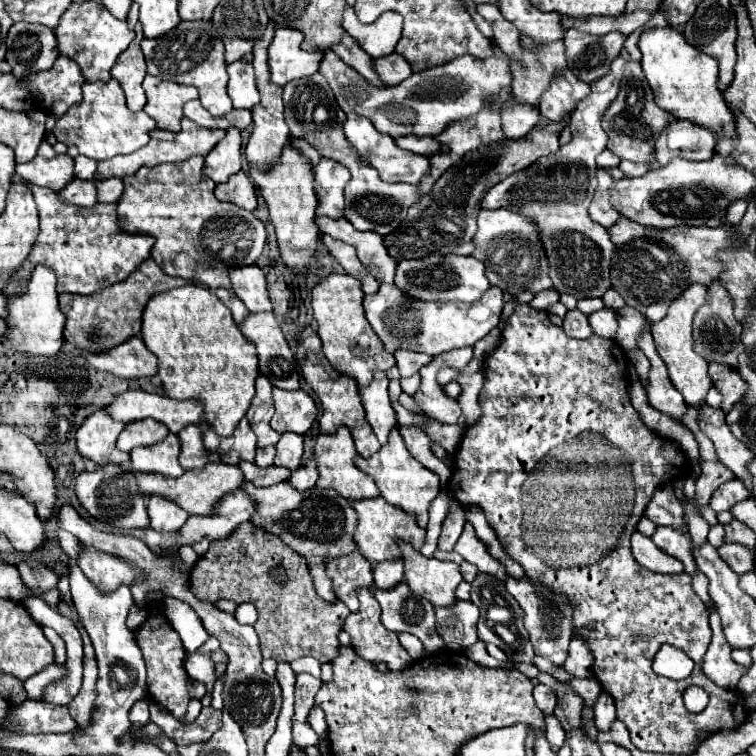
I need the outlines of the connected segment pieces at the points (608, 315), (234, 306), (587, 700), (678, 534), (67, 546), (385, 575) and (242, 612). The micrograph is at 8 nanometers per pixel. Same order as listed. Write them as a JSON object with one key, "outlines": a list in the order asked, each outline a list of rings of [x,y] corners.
{"outlines":[[[[601,309],[589,315],[589,327],[593,329],[595,335],[605,337],[605,339],[615,339],[617,333],[617,319],[611,309]]],[[[219,289],[219,291],[215,291],[215,295],[231,309],[231,313],[233,313],[233,319],[235,319],[235,323],[241,323],[247,315],[249,315],[249,311],[245,309],[245,305],[243,305],[243,301],[235,295],[235,293],[227,293],[227,289]]],[[[591,676],[587,678],[574,678],[569,681],[571,689],[583,698],[584,708],[593,708],[597,702],[597,698],[602,692],[599,681]]],[[[657,527],[655,533],[651,535],[651,539],[659,545],[661,551],[677,557],[683,561],[685,565],[685,571],[689,575],[693,575],[693,569],[695,569],[695,561],[693,561],[693,555],[691,555],[691,539],[685,531],[679,531],[679,529],[673,529],[673,527]]],[[[59,531],[57,537],[59,537],[59,543],[61,543],[63,551],[65,551],[67,555],[71,555],[73,559],[77,559],[77,557],[79,557],[77,553],[81,551],[81,541],[79,541],[75,535],[67,533],[67,531]]],[[[381,561],[373,565],[373,581],[379,589],[391,589],[403,581],[403,561]]],[[[243,603],[235,611],[235,619],[239,623],[243,623],[243,625],[255,625],[255,621],[257,621],[257,609],[253,605],[249,605],[249,603]]]]}

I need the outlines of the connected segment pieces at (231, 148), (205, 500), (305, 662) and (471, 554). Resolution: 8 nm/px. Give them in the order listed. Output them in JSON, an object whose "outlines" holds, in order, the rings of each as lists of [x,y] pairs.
{"outlines":[[[[229,127],[227,135],[221,139],[221,145],[205,157],[203,173],[215,183],[223,183],[243,169],[241,157],[241,131],[237,127]]],[[[209,463],[201,471],[185,471],[177,479],[161,477],[159,473],[141,473],[141,471],[133,471],[133,475],[137,477],[139,493],[143,497],[151,497],[151,495],[165,497],[165,499],[173,501],[175,505],[179,505],[181,509],[185,509],[189,515],[209,515],[209,513],[213,513],[215,503],[225,493],[235,491],[243,483],[241,469],[237,465],[225,465],[225,463]]],[[[305,657],[305,659],[297,659],[291,663],[291,669],[295,673],[311,673],[315,677],[319,677],[321,673],[321,663],[317,659],[311,659],[311,657]]],[[[469,521],[465,523],[461,537],[457,539],[454,551],[457,551],[465,561],[475,565],[479,572],[497,575],[499,579],[507,577],[503,563],[489,555],[485,543],[475,535],[475,529],[473,525],[469,525]]]]}

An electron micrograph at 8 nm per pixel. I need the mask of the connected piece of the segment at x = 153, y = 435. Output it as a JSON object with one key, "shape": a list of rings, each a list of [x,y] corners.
{"shape":[[[155,419],[133,421],[119,433],[117,447],[121,451],[131,451],[141,445],[153,445],[157,441],[163,441],[167,437],[167,433],[169,433],[169,429],[165,429],[165,425],[161,425]]]}

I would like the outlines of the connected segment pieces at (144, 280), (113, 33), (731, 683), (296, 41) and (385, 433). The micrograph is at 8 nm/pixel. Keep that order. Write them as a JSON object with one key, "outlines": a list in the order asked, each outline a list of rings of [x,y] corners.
{"outlines":[[[[147,259],[125,281],[99,289],[93,295],[61,293],[58,295],[59,307],[67,317],[65,339],[69,343],[73,343],[77,349],[91,349],[91,343],[95,343],[99,349],[109,349],[113,345],[119,345],[121,341],[127,341],[129,337],[133,337],[141,331],[141,315],[145,311],[149,297],[155,297],[155,295],[175,289],[175,287],[183,287],[187,283],[195,283],[195,281],[169,277],[167,273],[161,271],[161,267],[153,259]]],[[[95,1],[71,3],[55,29],[55,35],[59,41],[59,53],[77,61],[87,81],[103,81],[103,83],[111,79],[111,67],[135,37],[135,33],[127,27],[125,21],[113,17],[103,5]]],[[[715,609],[709,613],[709,621],[711,621],[711,629],[713,629],[713,639],[703,657],[703,673],[715,685],[719,685],[723,689],[735,689],[739,677],[743,673],[747,673],[749,667],[741,667],[731,659],[731,647],[723,637],[721,619]]],[[[275,29],[275,37],[269,45],[269,69],[273,83],[287,85],[293,79],[317,73],[323,53],[301,49],[301,41],[303,33],[297,29]]],[[[375,371],[371,383],[367,387],[359,389],[363,407],[367,411],[367,421],[371,423],[371,427],[373,427],[381,445],[385,445],[385,441],[389,437],[389,431],[393,427],[397,427],[395,411],[391,407],[391,399],[389,399],[389,393],[387,393],[387,385],[389,385],[387,373],[385,371]]]]}

